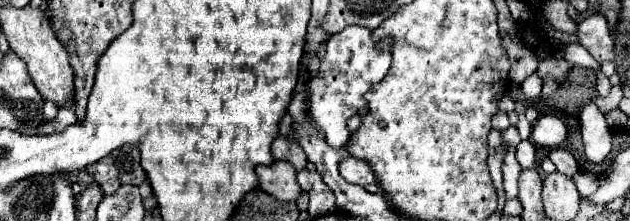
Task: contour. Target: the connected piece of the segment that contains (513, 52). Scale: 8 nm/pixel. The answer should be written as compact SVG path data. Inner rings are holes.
M500 34L502 48L506 50L508 54L508 60L510 60L510 80L516 82L516 84L522 84L524 78L528 78L532 72L536 72L538 68L538 60L534 50L526 48L522 42L514 42L510 40L510 37L506 34Z

